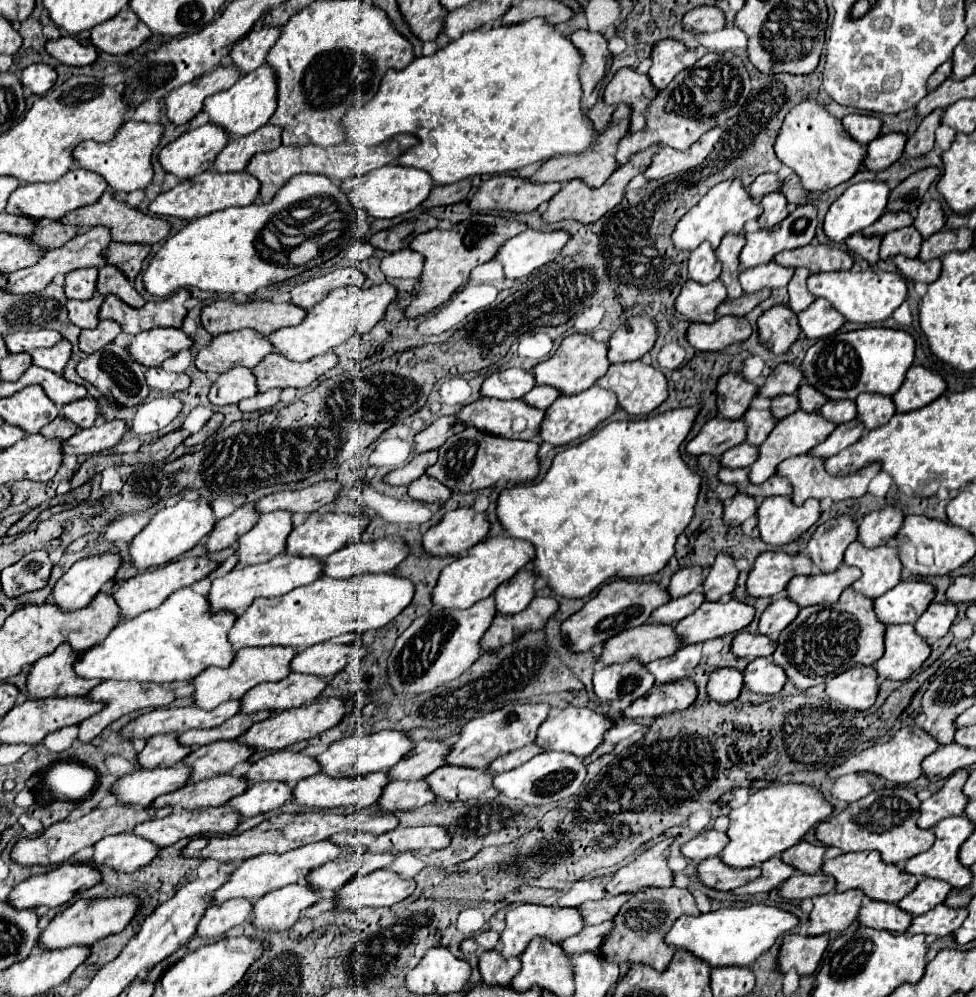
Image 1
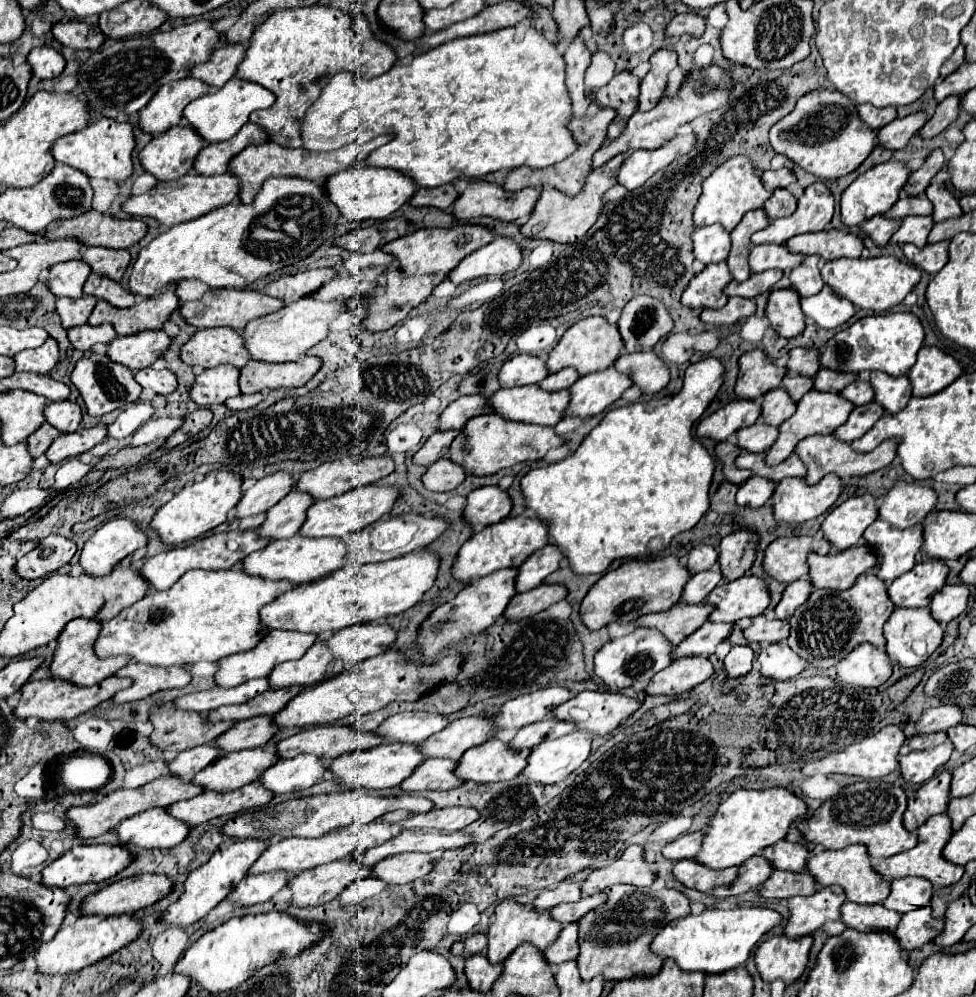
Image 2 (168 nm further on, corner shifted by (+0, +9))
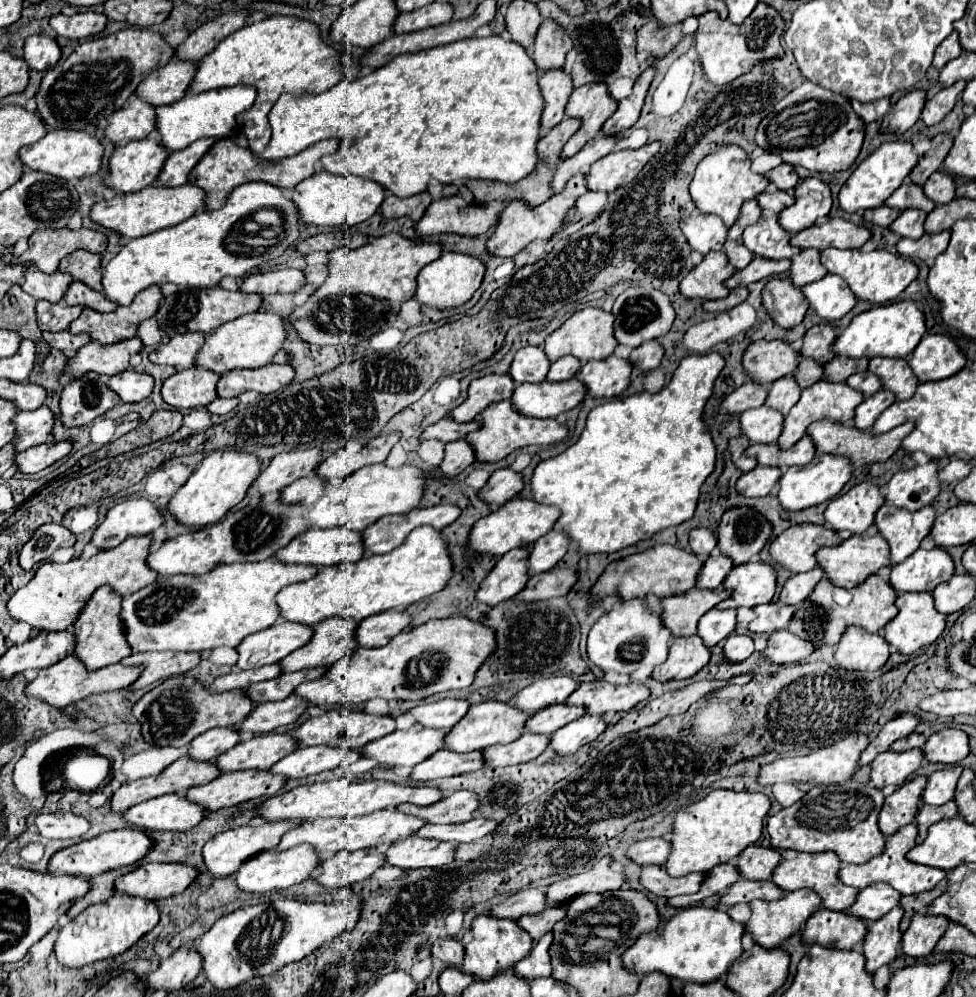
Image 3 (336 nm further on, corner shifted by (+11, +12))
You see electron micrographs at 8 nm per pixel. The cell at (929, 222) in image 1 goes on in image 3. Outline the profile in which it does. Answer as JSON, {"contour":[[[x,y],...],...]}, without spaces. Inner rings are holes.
{"contour":[[[937,170],[929,176],[929,180],[923,186],[923,192],[929,200],[939,204],[949,204],[955,198],[955,182],[949,178],[949,174]]]}

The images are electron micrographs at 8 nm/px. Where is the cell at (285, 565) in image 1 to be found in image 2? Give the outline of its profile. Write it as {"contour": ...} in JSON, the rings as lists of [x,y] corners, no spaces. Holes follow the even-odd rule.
{"contour":[[[296,533],[292,539],[278,539],[276,543],[270,543],[264,549],[248,555],[244,563],[240,563],[240,569],[246,571],[248,575],[258,575],[268,579],[288,579],[292,583],[310,583],[344,567],[348,561],[350,555],[342,539],[332,539],[332,537],[316,539]]]}

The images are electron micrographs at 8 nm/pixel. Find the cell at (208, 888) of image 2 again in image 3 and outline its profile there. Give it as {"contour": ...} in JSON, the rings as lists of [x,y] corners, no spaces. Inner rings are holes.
{"contour":[[[289,820],[289,824],[263,824],[259,828],[249,828],[249,826],[243,826],[243,828],[237,828],[237,830],[229,830],[229,832],[221,832],[221,836],[215,836],[213,840],[209,840],[203,848],[203,858],[205,858],[205,866],[207,870],[211,872],[213,878],[227,878],[231,874],[237,872],[237,868],[253,858],[255,854],[259,852],[265,852],[265,850],[271,850],[273,846],[279,844],[281,836],[295,824],[295,820]]]}

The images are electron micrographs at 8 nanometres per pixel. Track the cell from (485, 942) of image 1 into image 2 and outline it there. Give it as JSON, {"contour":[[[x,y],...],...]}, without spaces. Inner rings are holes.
{"contour":[[[478,933],[478,935],[470,935],[468,939],[464,939],[464,951],[462,951],[462,957],[472,957],[472,955],[480,955],[484,953],[486,949],[486,935],[484,933]]]}

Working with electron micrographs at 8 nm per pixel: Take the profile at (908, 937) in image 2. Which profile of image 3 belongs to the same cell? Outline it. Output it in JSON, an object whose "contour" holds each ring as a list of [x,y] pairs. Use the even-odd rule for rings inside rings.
{"contour":[[[897,906],[883,918],[869,924],[869,932],[863,944],[869,972],[875,972],[883,964],[891,964],[895,960],[903,938],[903,932],[899,930],[901,918],[903,918],[903,908]]]}

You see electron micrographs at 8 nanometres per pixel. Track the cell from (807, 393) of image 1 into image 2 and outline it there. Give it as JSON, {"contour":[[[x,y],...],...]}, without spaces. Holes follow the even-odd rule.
{"contour":[[[820,369],[814,377],[814,389],[818,391],[832,391],[838,393],[842,391],[846,385],[850,385],[858,375],[844,375],[840,371],[828,371],[828,369]]]}

